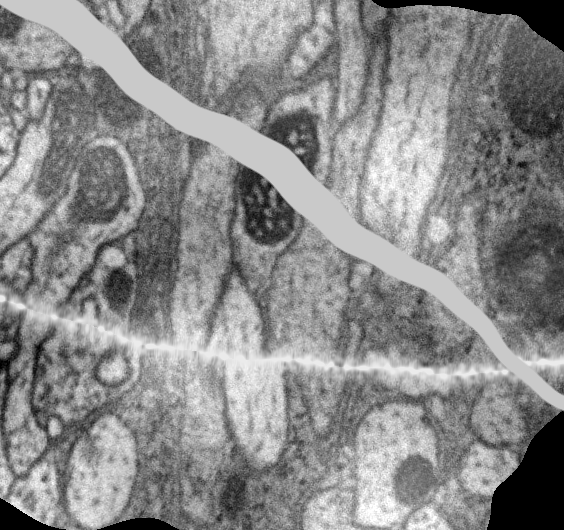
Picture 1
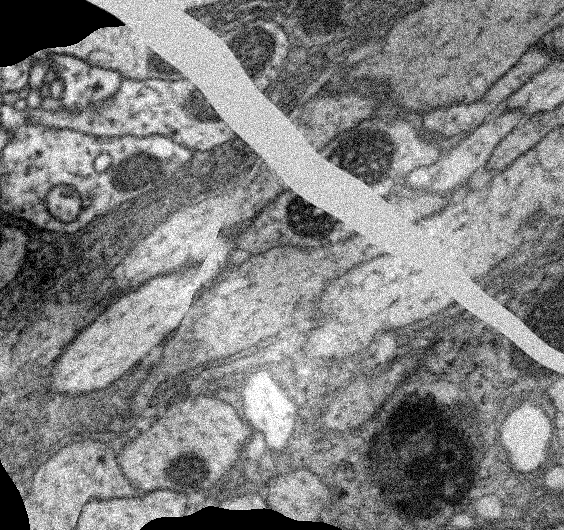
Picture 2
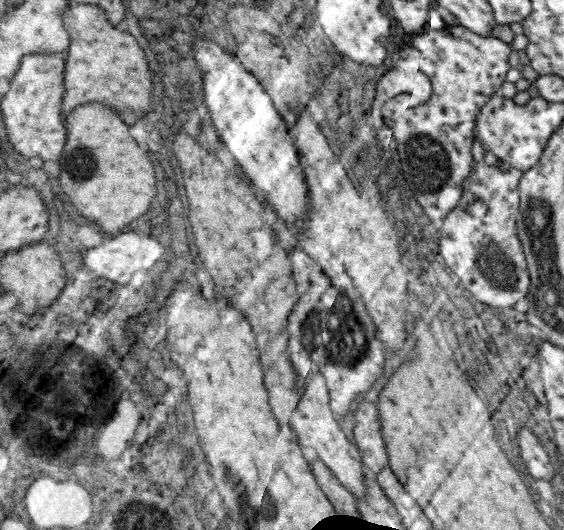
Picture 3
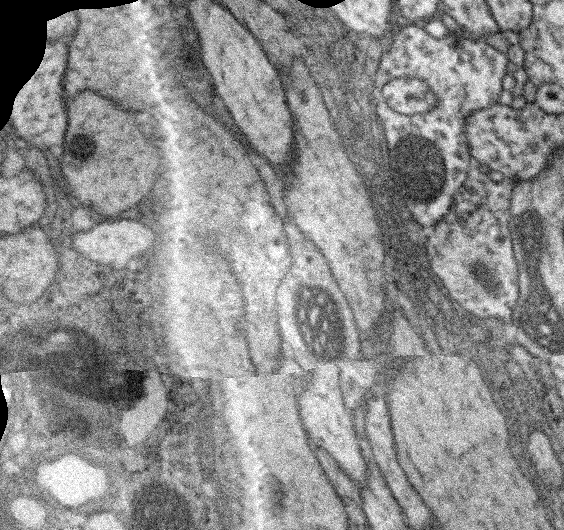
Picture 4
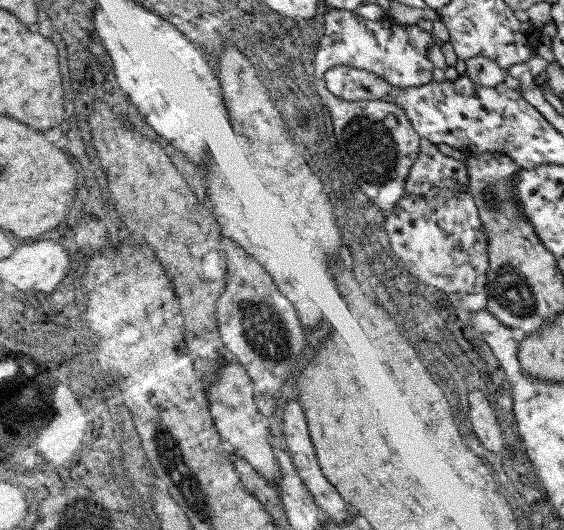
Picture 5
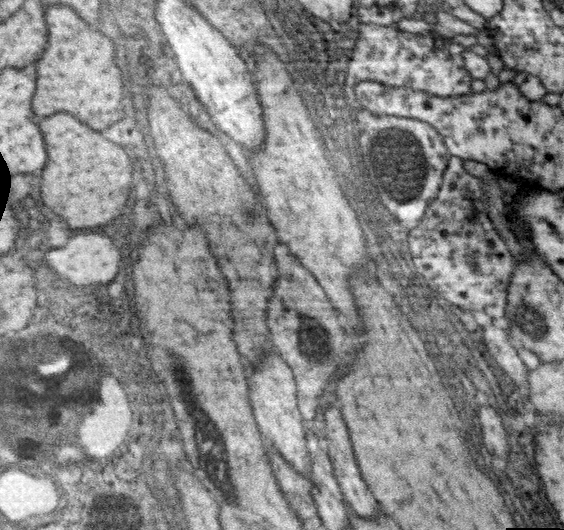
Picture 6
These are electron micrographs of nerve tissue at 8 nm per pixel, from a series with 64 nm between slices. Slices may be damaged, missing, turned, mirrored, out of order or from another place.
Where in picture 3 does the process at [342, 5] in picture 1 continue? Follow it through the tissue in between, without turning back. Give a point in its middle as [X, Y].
[312, 421]

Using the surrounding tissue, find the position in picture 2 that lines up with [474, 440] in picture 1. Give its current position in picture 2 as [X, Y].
[255, 489]

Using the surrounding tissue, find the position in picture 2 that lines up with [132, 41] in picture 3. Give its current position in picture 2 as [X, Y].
[42, 476]

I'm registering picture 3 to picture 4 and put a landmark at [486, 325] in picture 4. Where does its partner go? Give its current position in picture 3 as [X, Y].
[501, 316]

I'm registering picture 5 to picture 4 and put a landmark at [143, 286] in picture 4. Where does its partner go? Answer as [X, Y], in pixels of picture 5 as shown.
[75, 303]

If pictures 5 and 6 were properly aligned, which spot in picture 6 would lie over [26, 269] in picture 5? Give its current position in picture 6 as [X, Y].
[85, 258]

